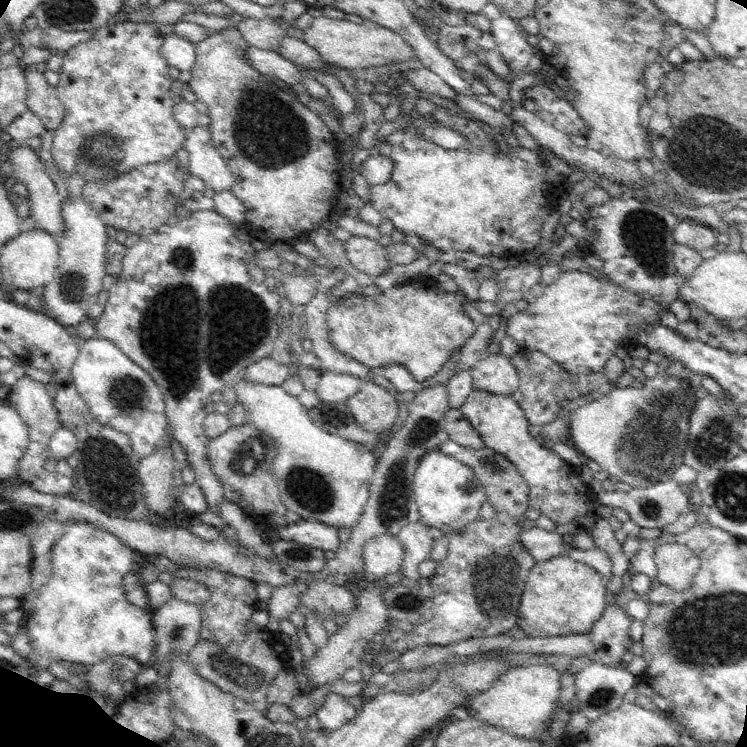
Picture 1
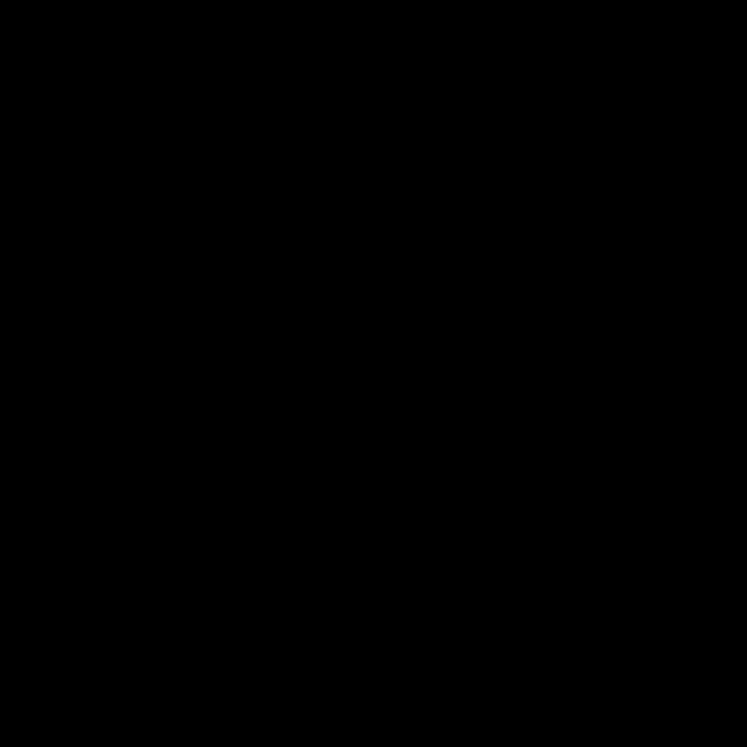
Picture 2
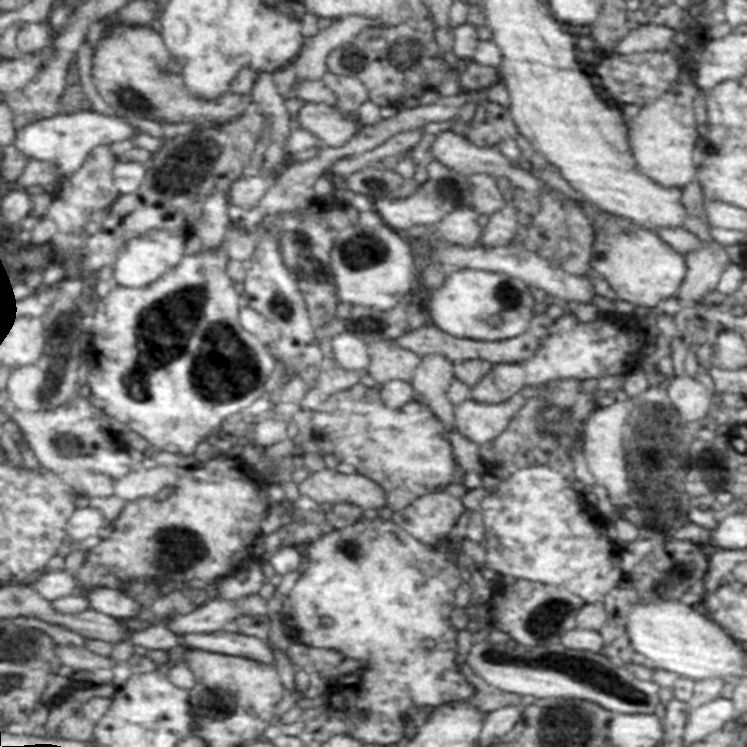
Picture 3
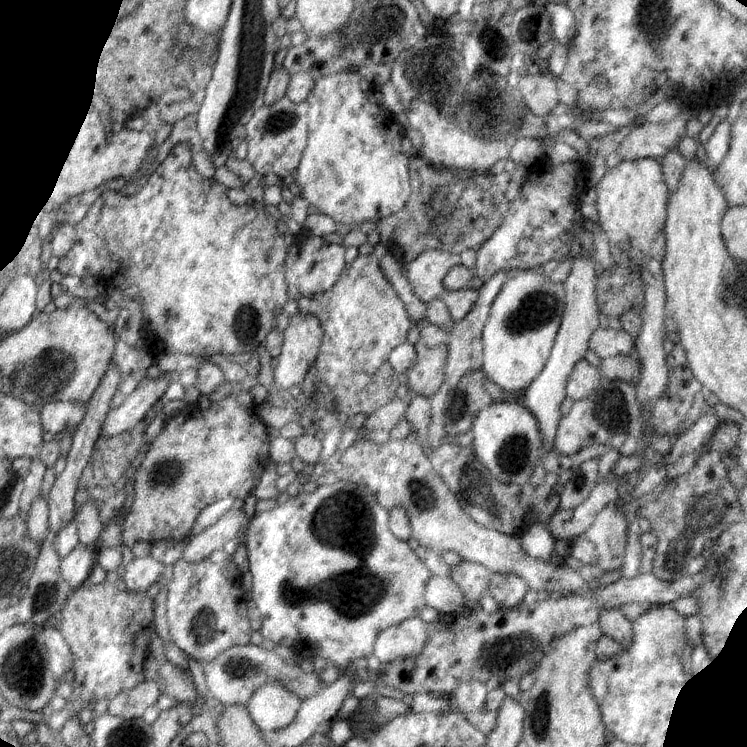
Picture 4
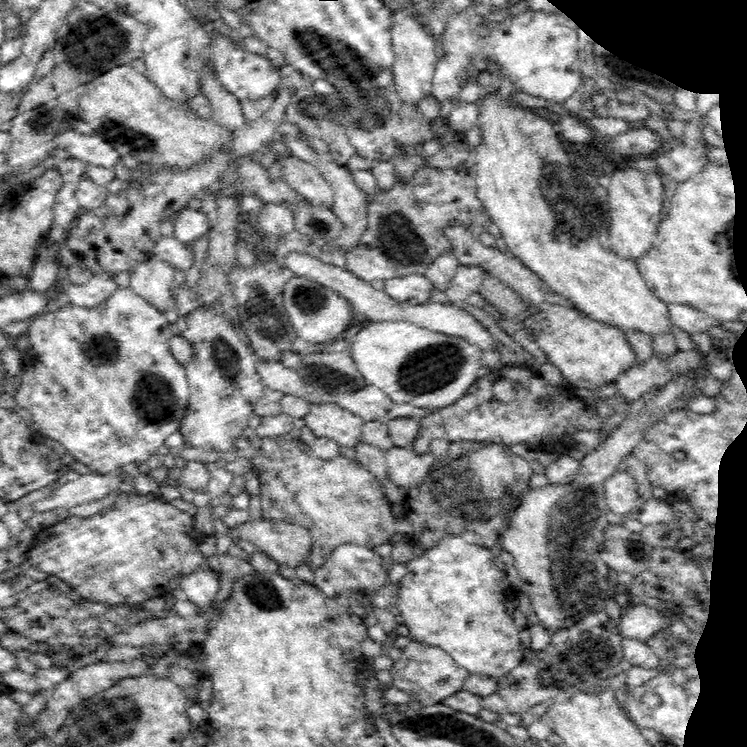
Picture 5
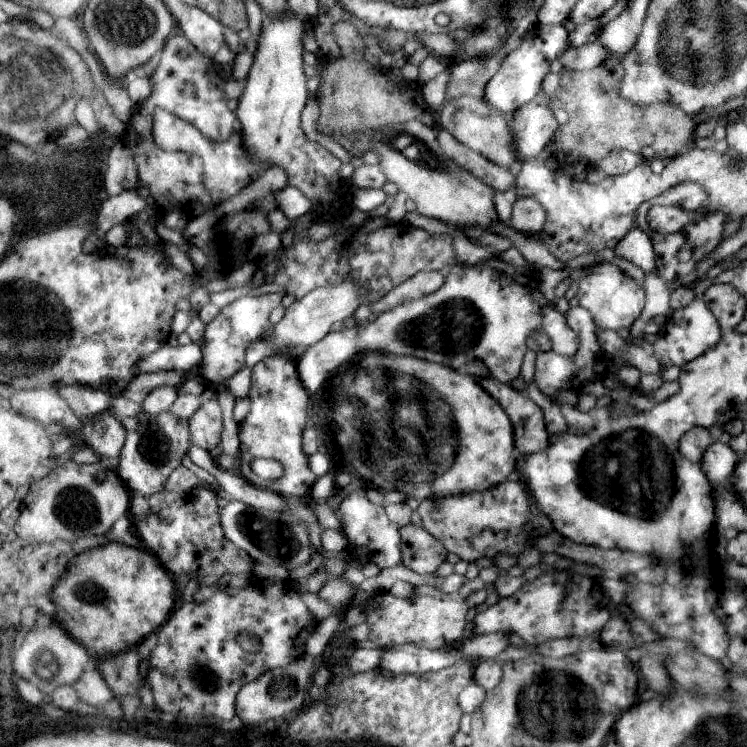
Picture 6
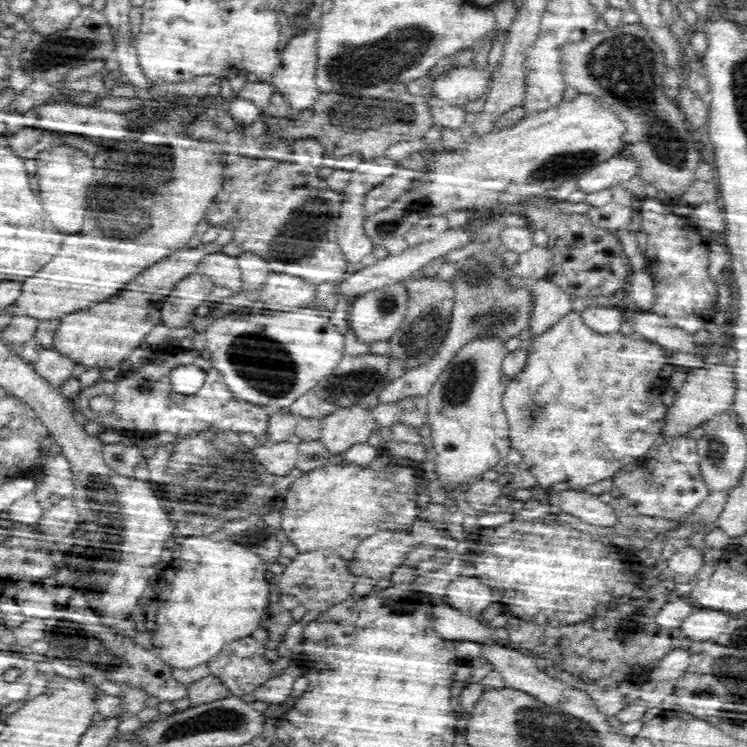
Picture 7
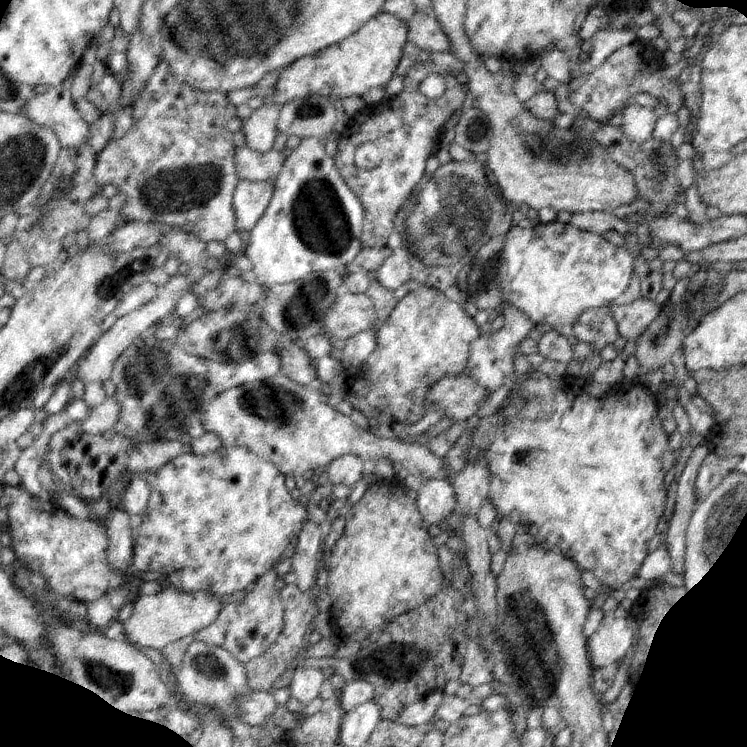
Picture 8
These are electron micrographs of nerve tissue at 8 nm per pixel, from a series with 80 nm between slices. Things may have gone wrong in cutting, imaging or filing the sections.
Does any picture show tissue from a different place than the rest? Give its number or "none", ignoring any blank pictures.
6

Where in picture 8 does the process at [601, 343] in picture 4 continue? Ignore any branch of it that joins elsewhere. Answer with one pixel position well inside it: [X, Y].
[260, 130]

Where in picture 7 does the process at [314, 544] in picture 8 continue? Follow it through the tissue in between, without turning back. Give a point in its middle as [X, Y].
[587, 507]

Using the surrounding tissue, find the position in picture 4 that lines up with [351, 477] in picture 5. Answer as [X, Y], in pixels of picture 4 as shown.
[389, 317]

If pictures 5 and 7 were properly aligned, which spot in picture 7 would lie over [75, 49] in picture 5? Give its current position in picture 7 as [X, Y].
[637, 70]

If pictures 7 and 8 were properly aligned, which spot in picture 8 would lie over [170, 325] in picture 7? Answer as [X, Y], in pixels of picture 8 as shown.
[328, 111]

